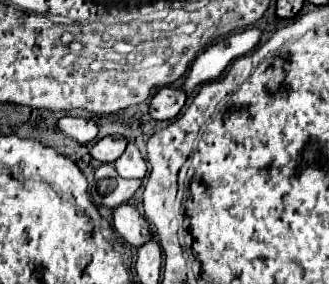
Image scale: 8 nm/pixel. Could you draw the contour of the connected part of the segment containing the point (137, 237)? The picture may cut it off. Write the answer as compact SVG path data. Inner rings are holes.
M127 203L113 211L113 227L131 247L139 247L151 239L149 223L139 215L135 207Z

